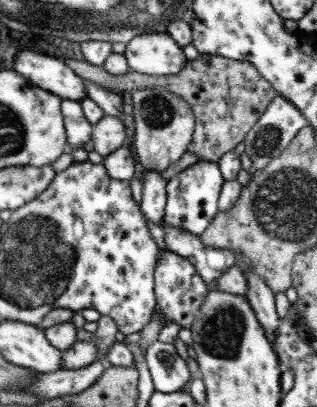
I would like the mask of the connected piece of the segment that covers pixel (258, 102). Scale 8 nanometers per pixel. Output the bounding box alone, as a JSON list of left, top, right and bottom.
[61,54,276,162]

